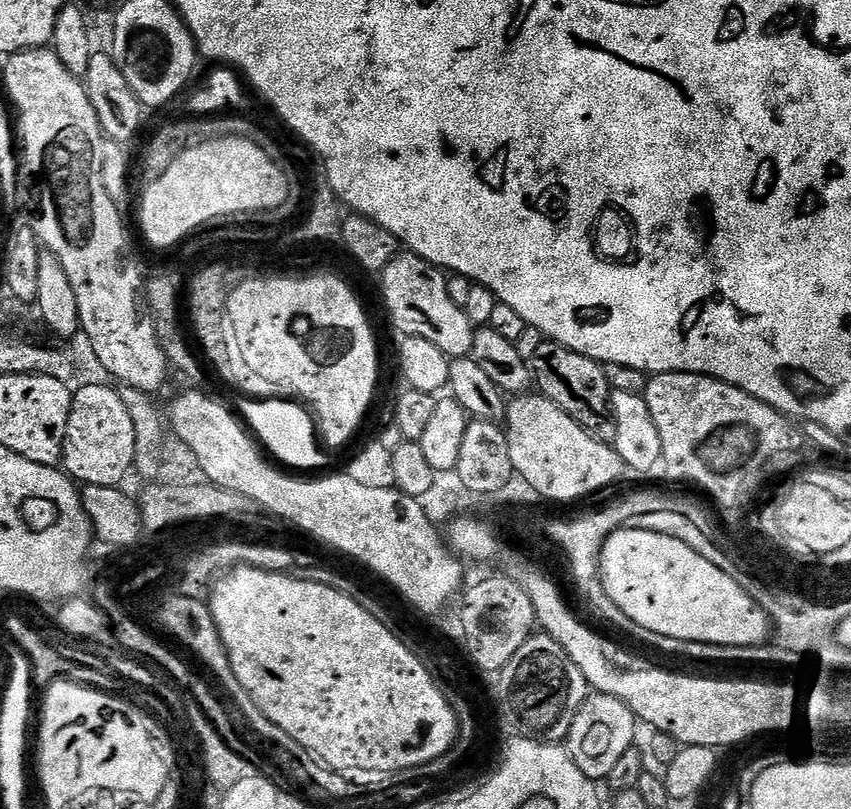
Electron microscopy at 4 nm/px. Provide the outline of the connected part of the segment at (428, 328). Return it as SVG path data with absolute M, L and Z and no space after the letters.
M401 251L384 267L384 304L404 336L426 338L434 342L449 358L464 358L471 353L474 325L463 307L455 304L447 290L445 273L414 252Z

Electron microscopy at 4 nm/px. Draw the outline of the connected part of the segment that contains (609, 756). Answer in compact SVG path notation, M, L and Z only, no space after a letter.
M589 695L578 710L566 741L572 761L582 770L582 774L586 774L594 782L603 781L610 774L610 770L614 770L618 758L622 758L626 750L633 748L636 724L638 725L636 713L631 712L617 696Z

